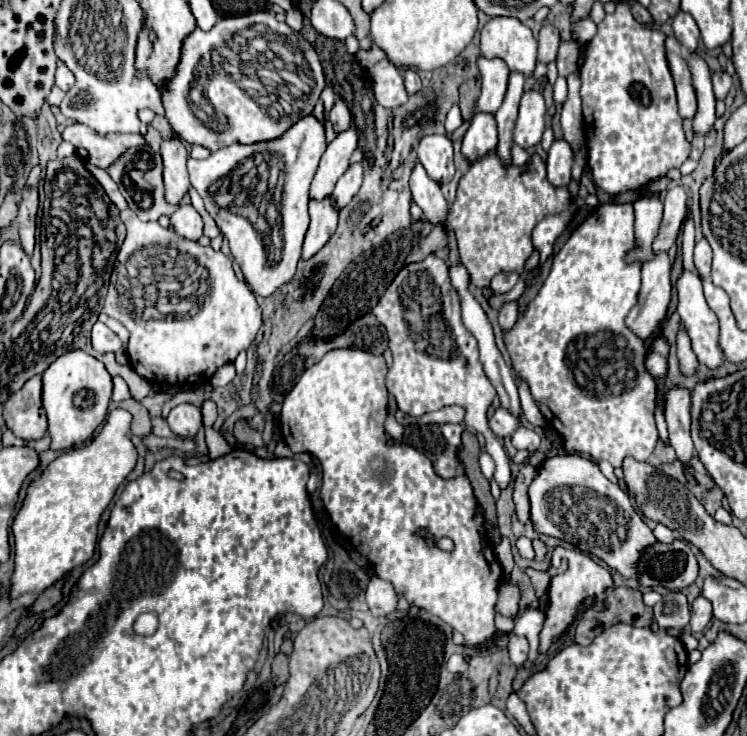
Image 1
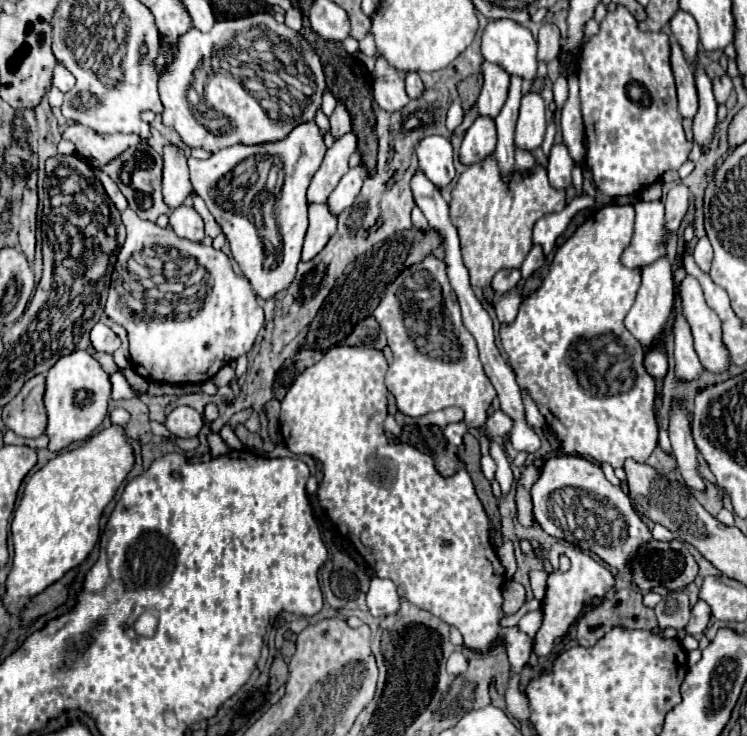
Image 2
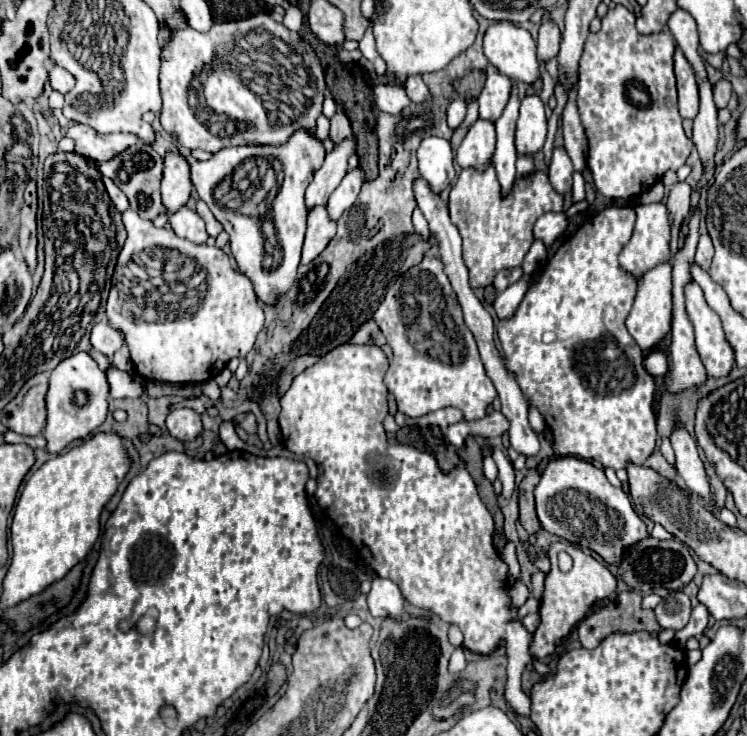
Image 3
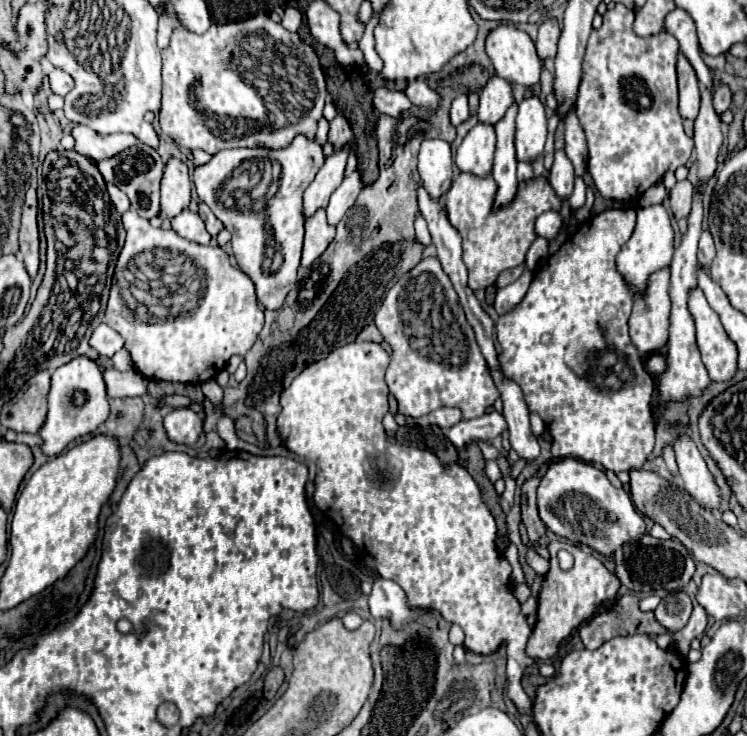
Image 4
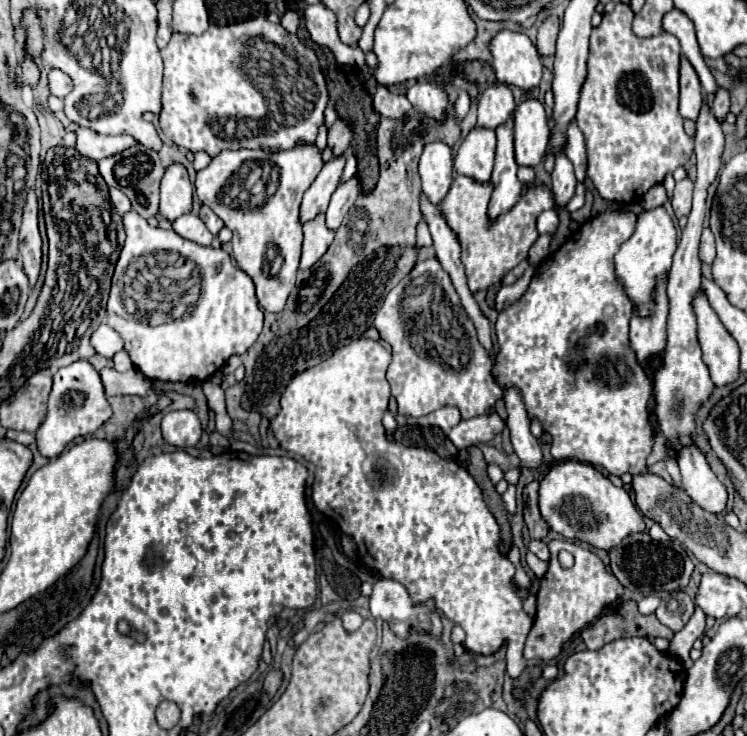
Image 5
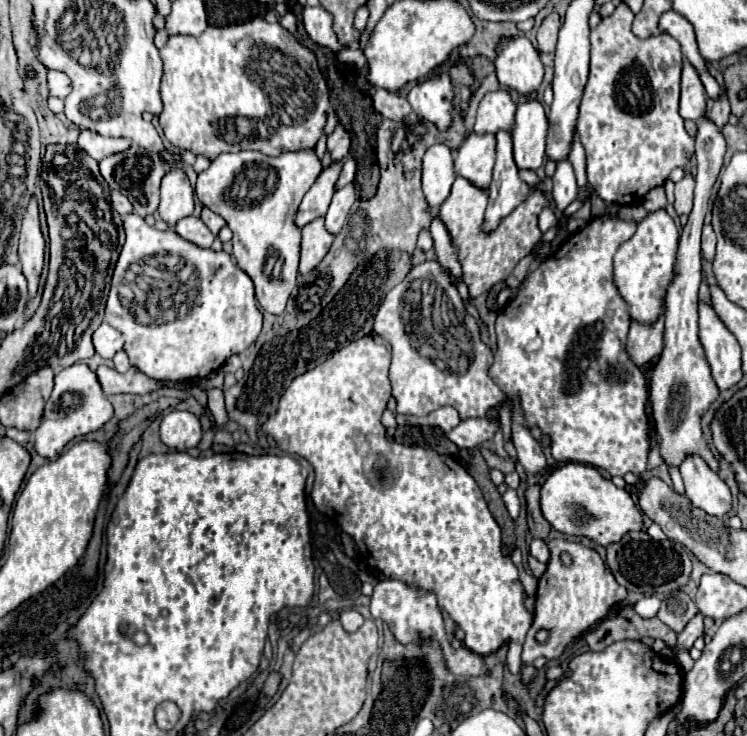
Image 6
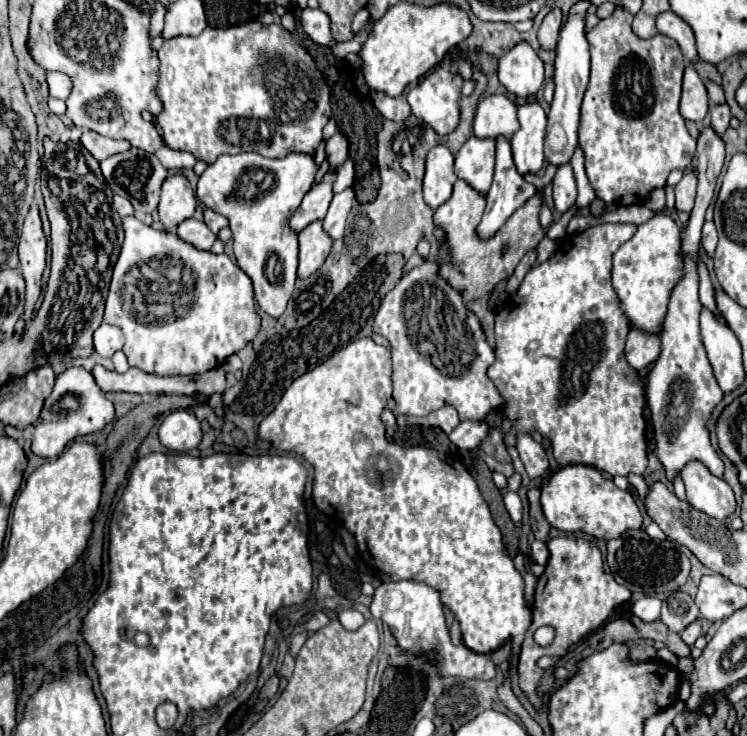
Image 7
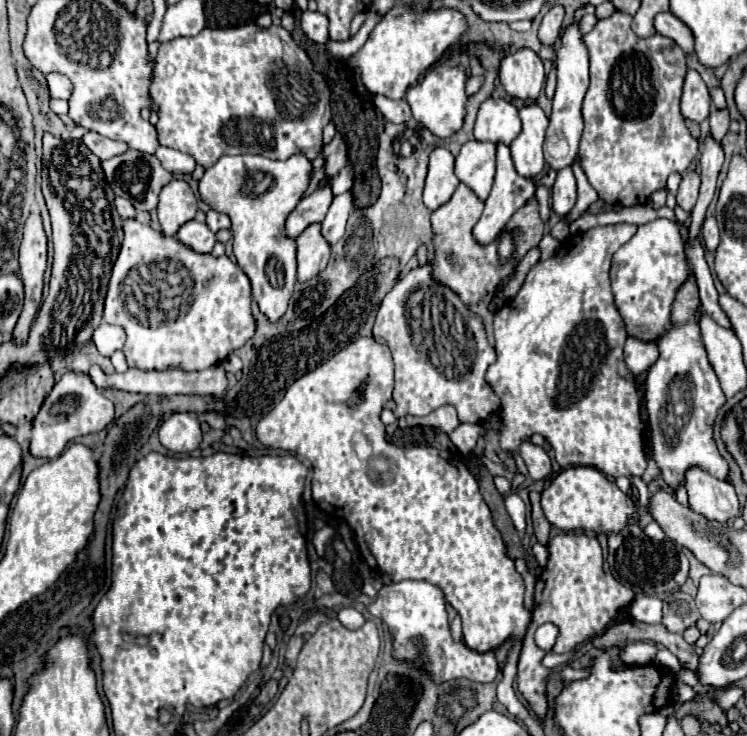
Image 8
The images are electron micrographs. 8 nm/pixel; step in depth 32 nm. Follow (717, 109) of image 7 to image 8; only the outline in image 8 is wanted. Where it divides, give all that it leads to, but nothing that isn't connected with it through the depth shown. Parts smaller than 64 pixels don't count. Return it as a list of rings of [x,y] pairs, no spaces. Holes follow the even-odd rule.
[[[714,108],[710,112],[710,132],[712,136],[716,136],[716,140],[722,140],[724,134],[728,132],[730,126],[730,114],[728,108]]]

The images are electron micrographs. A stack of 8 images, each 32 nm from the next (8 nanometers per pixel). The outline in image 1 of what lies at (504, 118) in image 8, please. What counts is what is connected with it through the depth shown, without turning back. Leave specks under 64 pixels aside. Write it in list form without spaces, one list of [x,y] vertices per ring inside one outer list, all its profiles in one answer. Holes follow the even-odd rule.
[[[478,56],[478,72],[482,82],[482,92],[478,98],[480,112],[496,112],[504,100],[504,92],[508,86],[508,66],[502,58],[484,58]]]

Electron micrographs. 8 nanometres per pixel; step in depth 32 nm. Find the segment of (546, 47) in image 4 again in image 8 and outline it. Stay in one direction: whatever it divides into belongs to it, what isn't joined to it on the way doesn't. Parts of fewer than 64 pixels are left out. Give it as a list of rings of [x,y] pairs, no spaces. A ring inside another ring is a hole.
[[[554,6],[542,20],[540,30],[538,30],[538,38],[544,46],[554,46],[554,42],[558,40],[560,28],[562,28],[562,20],[564,20],[564,8],[562,6]]]

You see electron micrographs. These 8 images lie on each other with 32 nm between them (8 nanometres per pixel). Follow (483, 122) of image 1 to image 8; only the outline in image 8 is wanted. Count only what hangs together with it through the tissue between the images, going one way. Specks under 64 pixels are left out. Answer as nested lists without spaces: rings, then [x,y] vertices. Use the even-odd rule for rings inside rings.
[[[470,140],[462,146],[456,156],[456,176],[468,188],[472,188],[478,198],[486,200],[492,188],[496,170],[496,146],[492,142]]]

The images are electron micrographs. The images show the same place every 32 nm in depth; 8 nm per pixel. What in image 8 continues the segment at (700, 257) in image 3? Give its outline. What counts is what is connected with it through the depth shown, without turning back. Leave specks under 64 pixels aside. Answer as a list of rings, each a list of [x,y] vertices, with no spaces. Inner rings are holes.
[[[710,216],[704,220],[704,226],[702,226],[702,242],[704,242],[704,248],[708,252],[714,252],[716,246],[718,246],[718,226],[716,226],[716,218]]]

